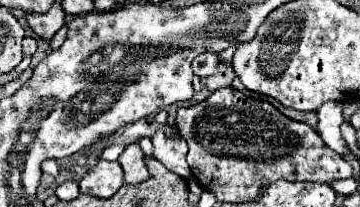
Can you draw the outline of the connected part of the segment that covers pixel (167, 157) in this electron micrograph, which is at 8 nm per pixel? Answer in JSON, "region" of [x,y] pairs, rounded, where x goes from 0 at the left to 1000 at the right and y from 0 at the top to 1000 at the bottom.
{"region":[[[444,628],[422,657],[422,696],[428,696],[428,763],[439,783],[450,783],[472,831],[494,841],[511,870],[533,860],[528,812],[517,792],[517,676],[483,667],[483,686],[472,686],[472,667],[461,667],[456,638]]]}

